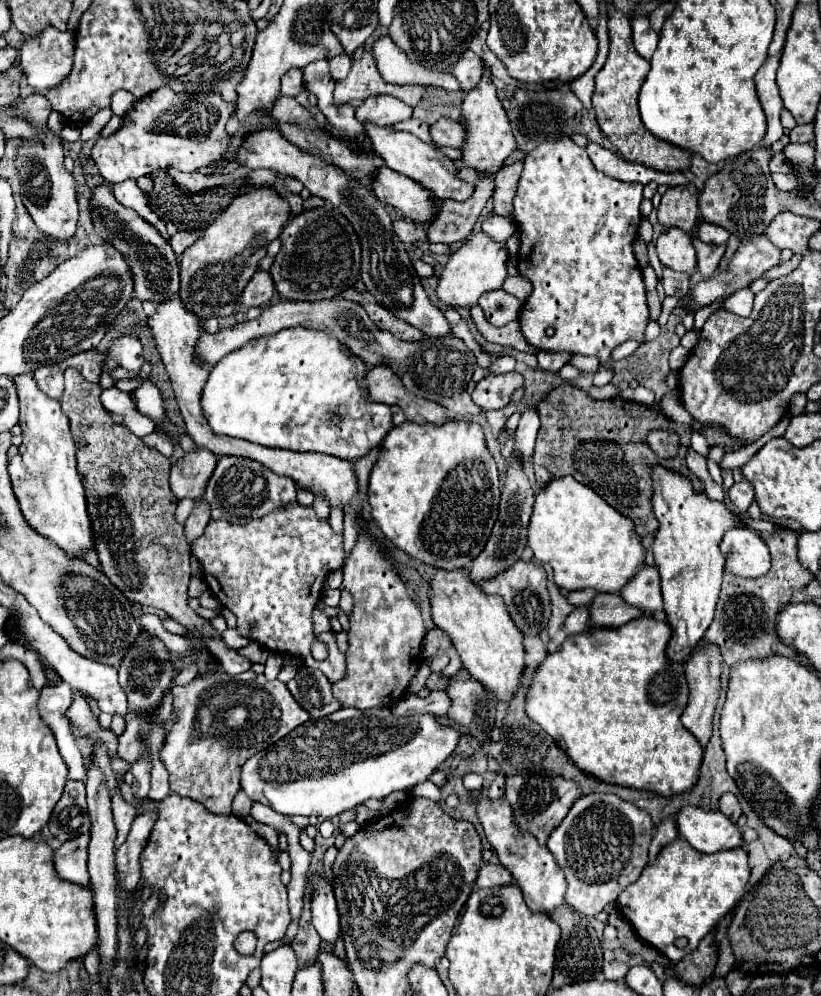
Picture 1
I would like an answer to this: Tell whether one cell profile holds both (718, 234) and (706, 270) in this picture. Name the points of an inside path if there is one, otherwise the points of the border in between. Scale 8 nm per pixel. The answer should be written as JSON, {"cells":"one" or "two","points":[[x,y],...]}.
{"cells":"two","points":[[694,237],[699,238],[701,241],[703,241],[703,243],[713,245],[726,244]]}

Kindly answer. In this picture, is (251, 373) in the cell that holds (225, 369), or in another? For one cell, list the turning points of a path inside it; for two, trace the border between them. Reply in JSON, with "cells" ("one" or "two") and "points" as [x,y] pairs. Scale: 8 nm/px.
{"cells":"one","points":[[238,375]]}

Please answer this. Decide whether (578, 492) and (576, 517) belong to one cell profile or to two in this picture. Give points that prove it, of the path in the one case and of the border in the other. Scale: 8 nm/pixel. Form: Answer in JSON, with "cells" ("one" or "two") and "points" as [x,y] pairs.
{"cells":"one","points":[[580,506]]}

